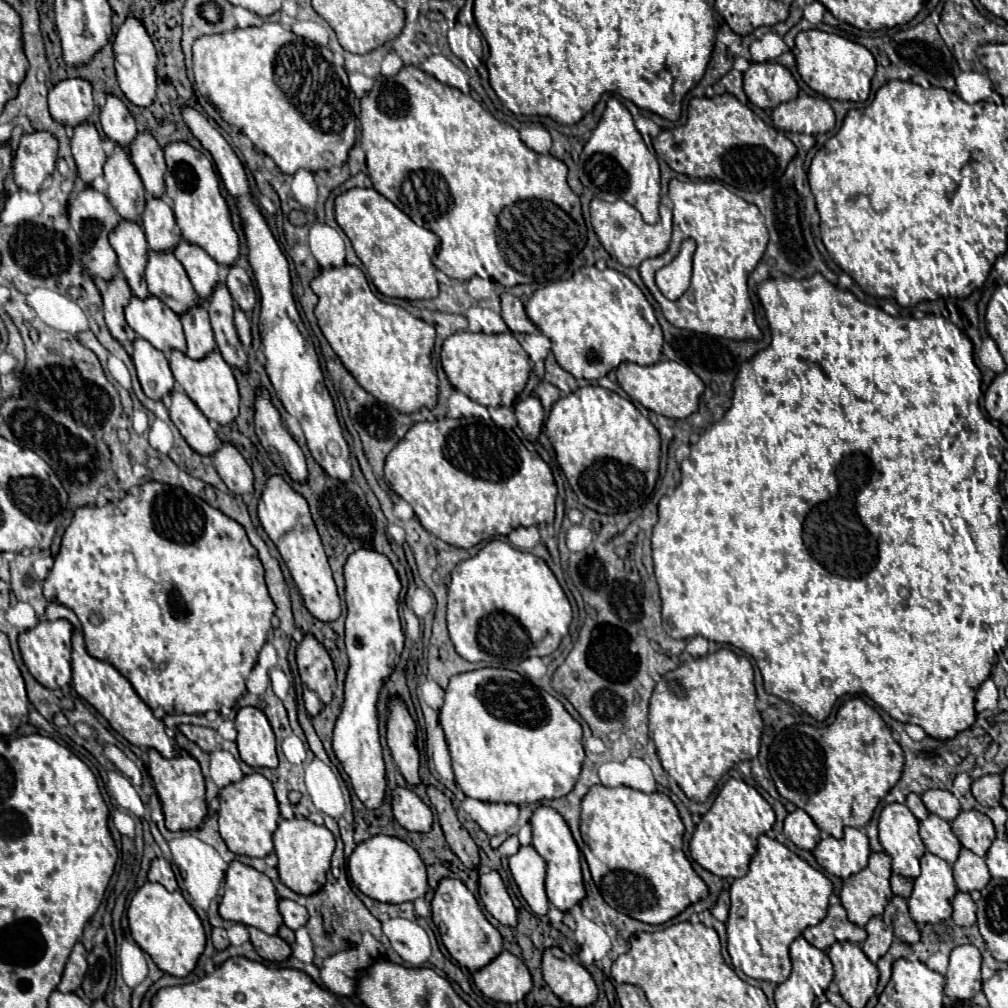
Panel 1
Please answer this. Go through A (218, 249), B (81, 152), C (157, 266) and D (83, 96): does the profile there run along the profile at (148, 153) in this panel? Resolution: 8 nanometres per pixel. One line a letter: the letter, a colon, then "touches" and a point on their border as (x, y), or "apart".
A: touches (165, 172)
B: apart
C: apart
D: apart

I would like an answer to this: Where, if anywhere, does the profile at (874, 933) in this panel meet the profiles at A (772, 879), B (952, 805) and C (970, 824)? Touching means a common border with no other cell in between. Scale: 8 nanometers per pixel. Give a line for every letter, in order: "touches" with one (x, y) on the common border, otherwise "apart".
A: apart
B: apart
C: apart

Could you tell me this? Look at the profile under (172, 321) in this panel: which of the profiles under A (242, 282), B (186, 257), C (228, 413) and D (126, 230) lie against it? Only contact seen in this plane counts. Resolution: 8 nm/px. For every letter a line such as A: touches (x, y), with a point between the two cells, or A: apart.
A: apart
B: apart
C: touches (176, 350)
D: touches (139, 298)

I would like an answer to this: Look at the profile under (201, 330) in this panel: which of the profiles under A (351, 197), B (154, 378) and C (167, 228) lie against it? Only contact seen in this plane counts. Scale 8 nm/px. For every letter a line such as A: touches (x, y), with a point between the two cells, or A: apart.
A: apart
B: apart
C: apart

